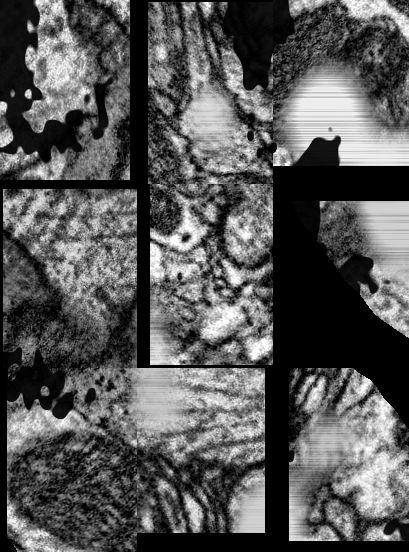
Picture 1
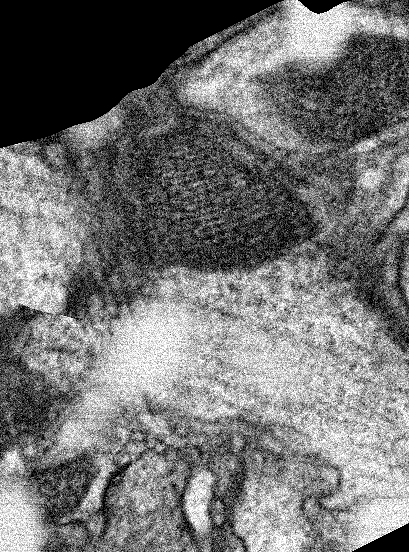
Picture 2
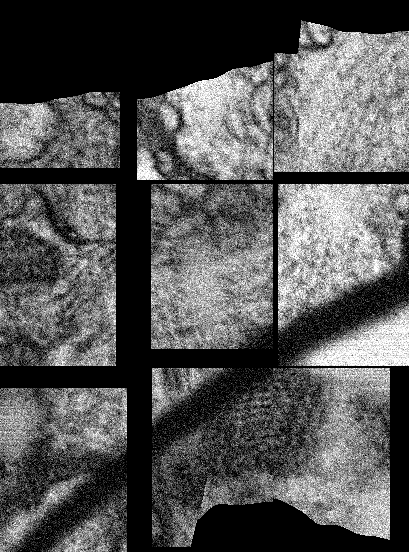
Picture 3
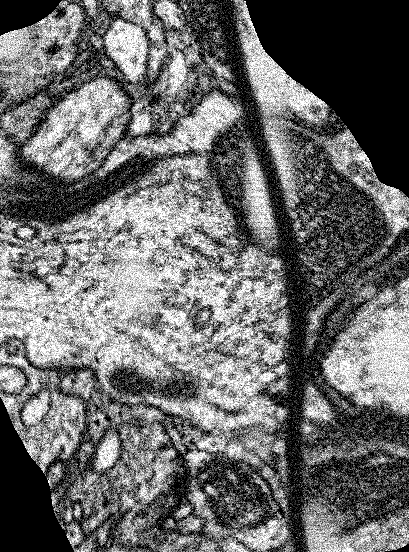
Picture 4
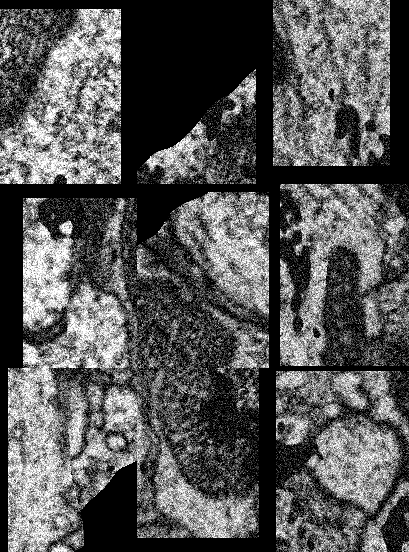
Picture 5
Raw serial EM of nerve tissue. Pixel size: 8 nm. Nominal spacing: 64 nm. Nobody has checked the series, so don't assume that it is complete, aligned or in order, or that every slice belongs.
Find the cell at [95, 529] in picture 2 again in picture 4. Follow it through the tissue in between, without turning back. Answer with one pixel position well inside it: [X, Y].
[190, 525]

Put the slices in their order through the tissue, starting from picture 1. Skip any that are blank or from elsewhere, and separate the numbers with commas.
1, 2, 3, 4, 5

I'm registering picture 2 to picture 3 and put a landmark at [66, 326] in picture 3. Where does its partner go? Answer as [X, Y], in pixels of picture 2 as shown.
[76, 405]

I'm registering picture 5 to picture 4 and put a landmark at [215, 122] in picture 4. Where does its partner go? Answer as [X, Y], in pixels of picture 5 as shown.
[194, 499]

